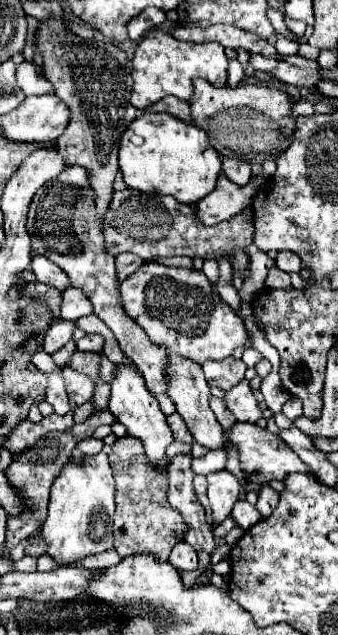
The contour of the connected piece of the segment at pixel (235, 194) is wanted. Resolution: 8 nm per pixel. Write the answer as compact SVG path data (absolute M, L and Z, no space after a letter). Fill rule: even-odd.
M221 173L215 191L211 191L207 197L203 197L203 201L199 201L197 217L203 221L203 225L217 225L221 221L227 221L239 211L243 211L253 201L255 193L255 183L239 187L231 183L225 173Z

